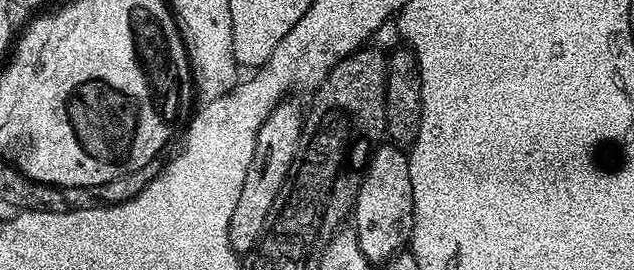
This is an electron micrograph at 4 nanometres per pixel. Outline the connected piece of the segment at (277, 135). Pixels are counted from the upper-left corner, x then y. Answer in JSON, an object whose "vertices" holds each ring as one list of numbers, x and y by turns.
{"vertices":[[296,99,282,100,263,122,263,126,259,126,259,134,255,138,255,154,251,154,251,166,247,166,247,178,243,178,243,190,239,190,239,202,235,202,235,214,231,214,229,223,229,241,238,254,248,254,260,240,267,214,283,182,289,177,303,127,303,108,293,100]]}

